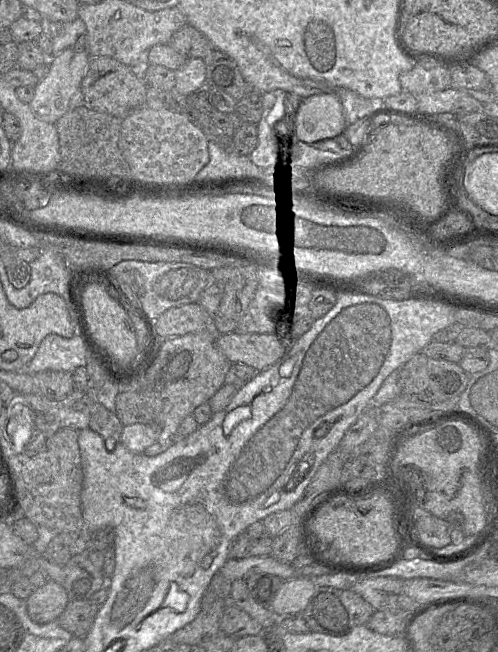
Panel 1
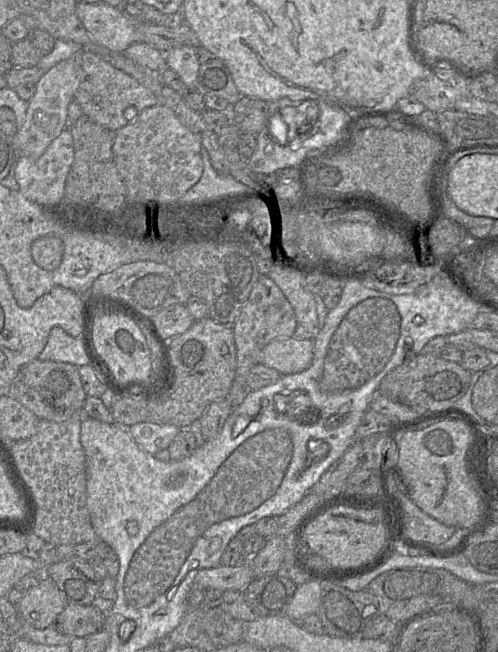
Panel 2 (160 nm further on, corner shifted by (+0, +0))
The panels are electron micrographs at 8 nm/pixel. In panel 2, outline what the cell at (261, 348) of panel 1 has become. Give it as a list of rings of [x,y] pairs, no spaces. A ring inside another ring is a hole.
[[[275,339],[260,351],[259,363],[275,369],[281,375],[299,373],[309,368],[313,352],[312,339]]]

